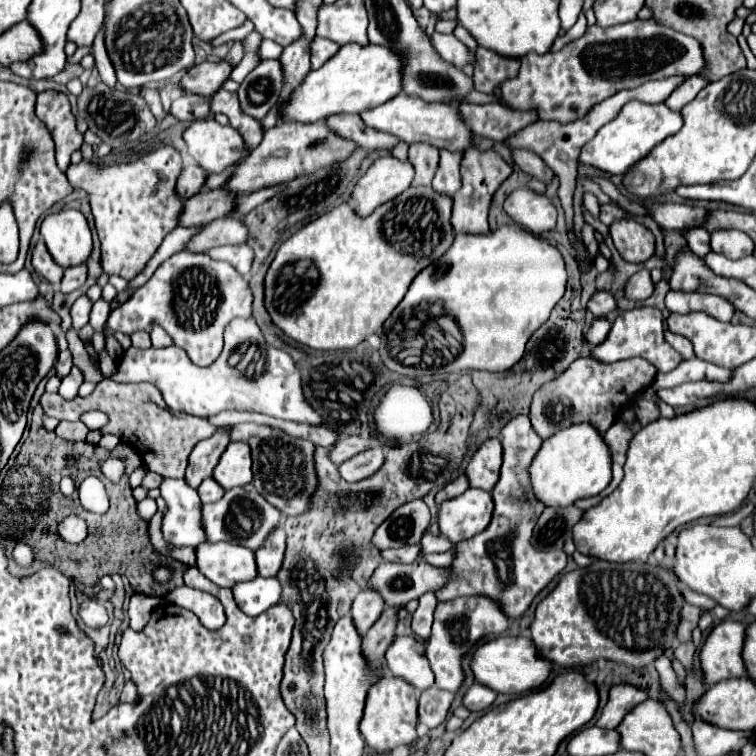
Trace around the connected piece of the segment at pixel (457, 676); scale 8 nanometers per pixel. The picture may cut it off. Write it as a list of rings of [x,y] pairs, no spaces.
[[[460,597],[438,605],[434,613],[432,633],[426,641],[426,657],[436,675],[436,687],[456,693],[464,681],[462,657],[472,649],[472,645],[484,639],[484,635],[498,635],[506,631],[506,627],[508,619],[504,617],[504,613],[496,607],[496,603],[484,597]]]

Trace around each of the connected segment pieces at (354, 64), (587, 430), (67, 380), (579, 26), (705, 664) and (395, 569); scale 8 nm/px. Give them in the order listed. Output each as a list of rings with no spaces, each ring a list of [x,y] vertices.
[[[342,45],[340,51],[324,63],[324,67],[308,73],[308,79],[304,79],[304,83],[296,89],[296,95],[292,95],[280,111],[284,119],[300,123],[324,121],[328,115],[336,113],[360,113],[368,107],[386,103],[402,91],[402,69],[404,57],[388,45]]]
[[[592,423],[572,425],[542,443],[542,449],[532,461],[530,475],[536,497],[546,503],[546,507],[568,507],[576,499],[592,497],[606,489],[612,479],[612,453]]]
[[[72,367],[70,375],[62,379],[62,385],[60,385],[60,395],[64,399],[74,399],[78,395],[78,387],[82,385],[84,377],[82,377],[82,371],[78,367]]]
[[[583,12],[578,16],[578,19],[574,26],[568,30],[564,35],[558,36],[554,41],[550,52],[559,51],[562,47],[559,45],[564,46],[566,43],[569,43],[579,37],[581,37],[587,29],[587,20]]]
[[[722,621],[710,631],[700,651],[704,679],[708,685],[746,675],[742,659],[746,627],[748,625],[742,621]]]
[[[416,559],[416,563],[388,563],[384,561],[372,575],[370,587],[376,587],[380,595],[384,595],[388,603],[408,603],[418,599],[426,591],[436,591],[440,583],[444,583],[444,575],[450,575],[448,569],[438,569],[424,559]]]

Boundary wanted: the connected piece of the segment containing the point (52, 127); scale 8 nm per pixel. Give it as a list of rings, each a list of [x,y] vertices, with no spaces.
[[[44,91],[36,101],[36,115],[48,127],[56,143],[56,161],[62,171],[70,165],[70,155],[84,143],[76,129],[76,119],[70,111],[70,101],[64,93]]]

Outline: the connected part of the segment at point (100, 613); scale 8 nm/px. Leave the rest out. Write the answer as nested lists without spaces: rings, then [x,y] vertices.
[[[88,599],[80,605],[80,617],[82,621],[90,627],[90,629],[100,629],[106,625],[108,621],[108,613],[106,613],[106,607],[100,605],[98,601],[94,599]]]

